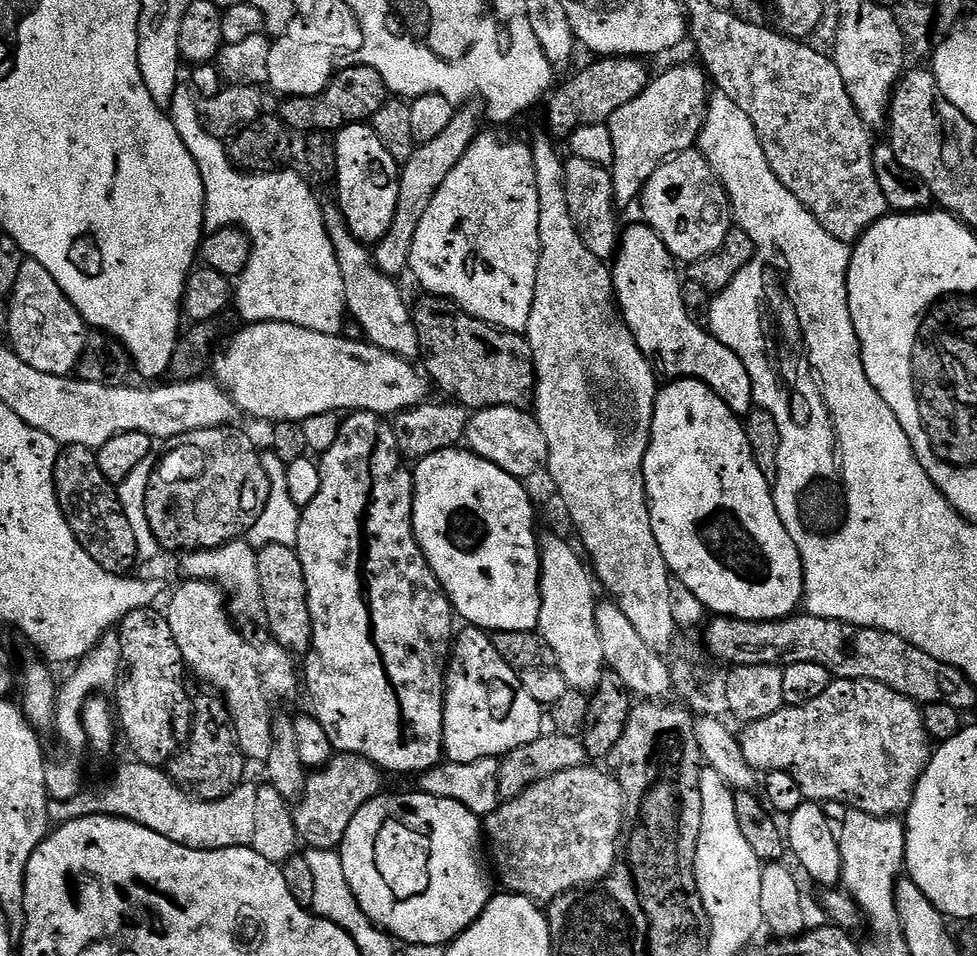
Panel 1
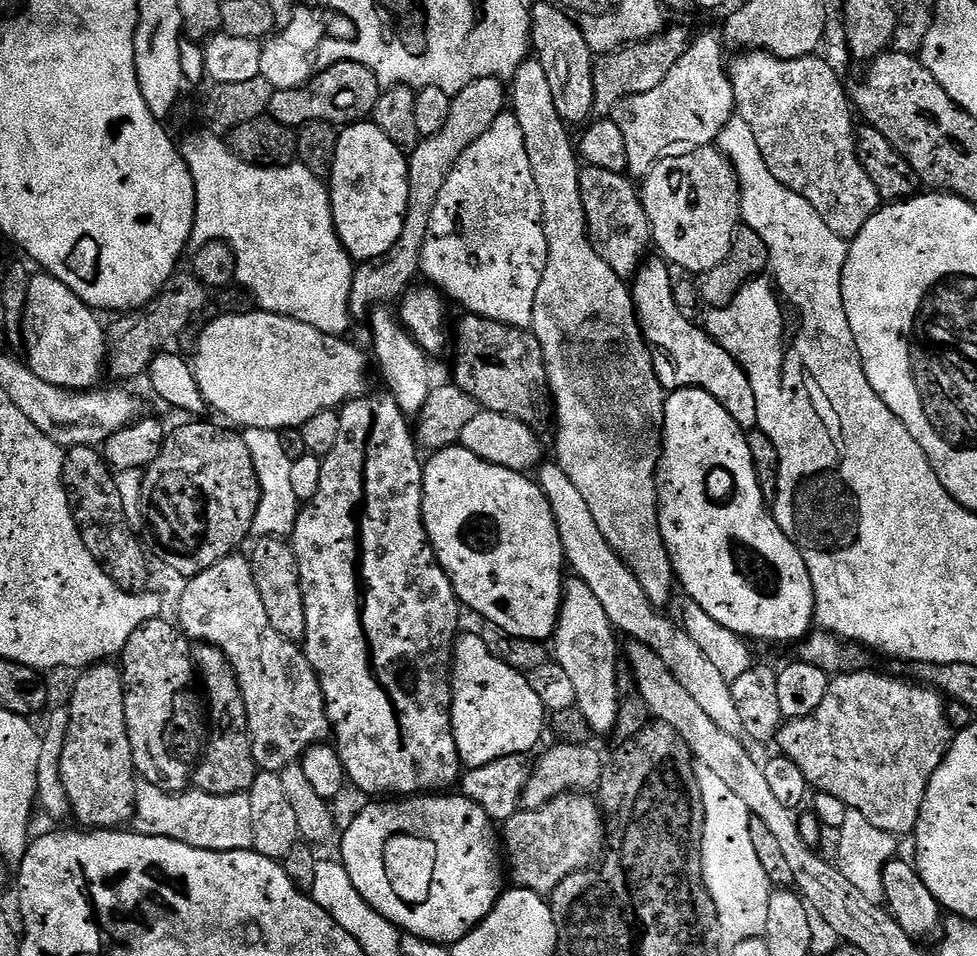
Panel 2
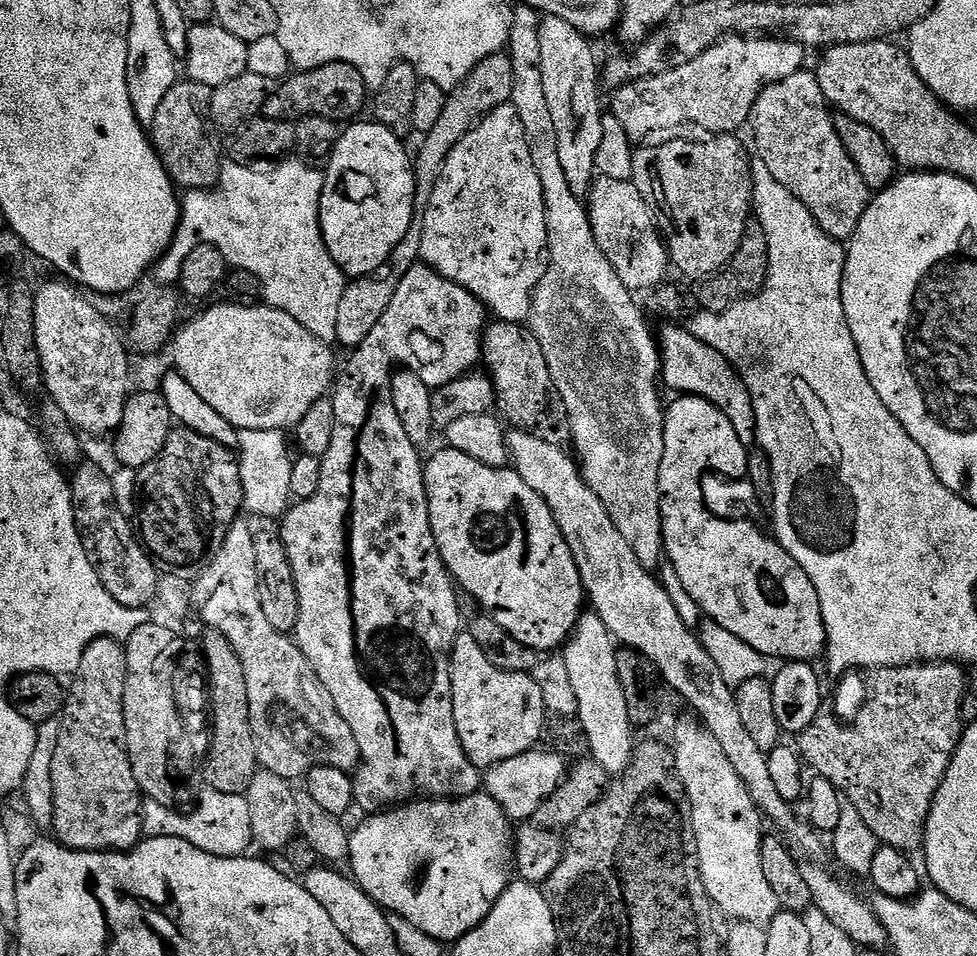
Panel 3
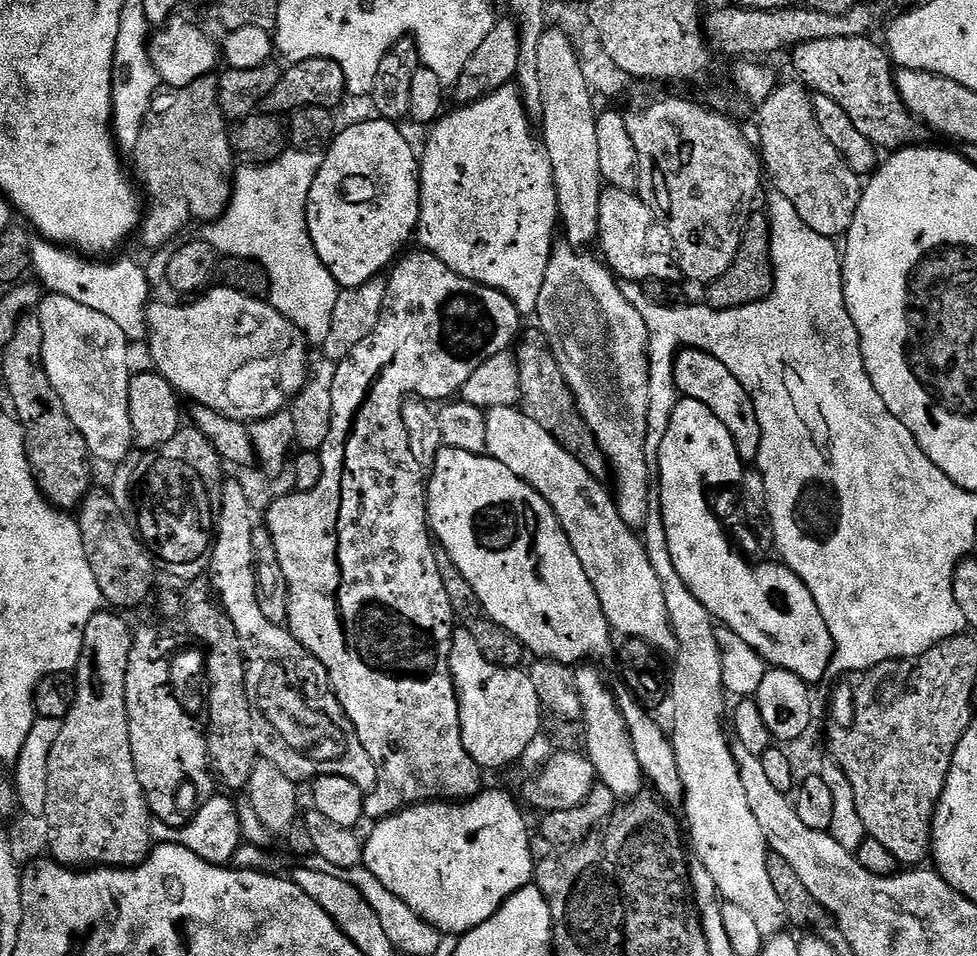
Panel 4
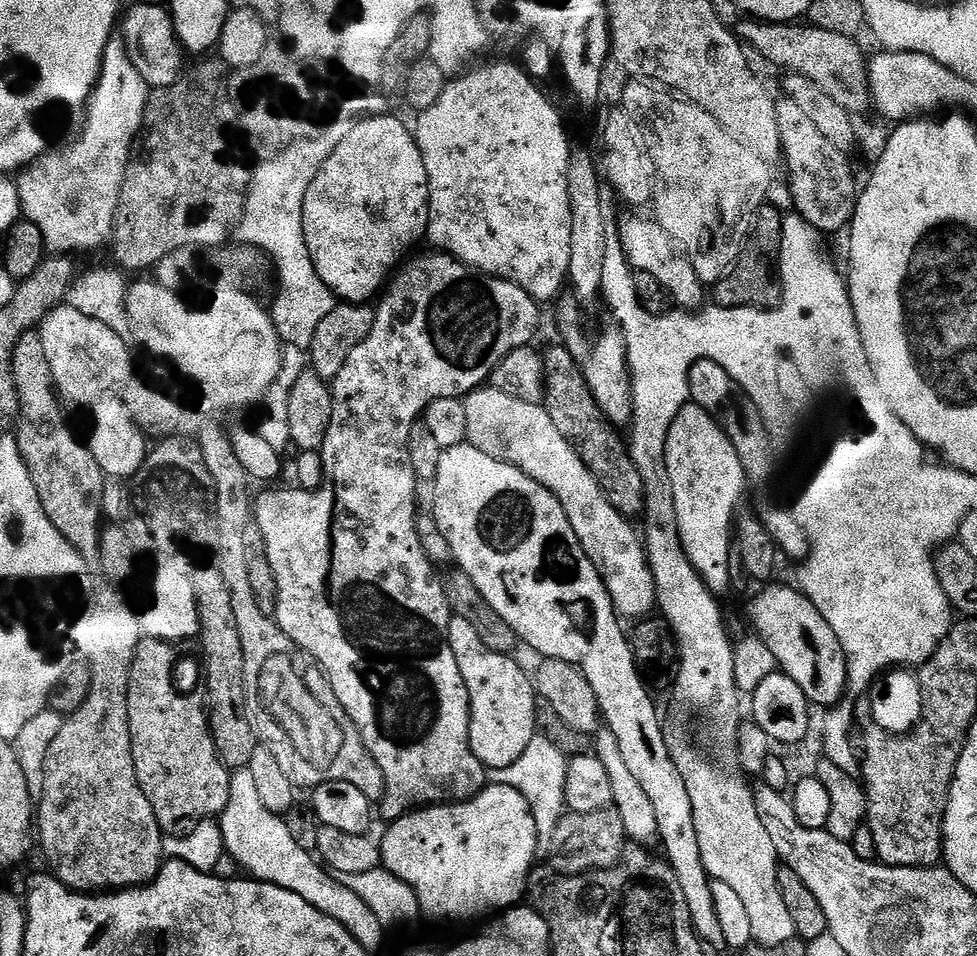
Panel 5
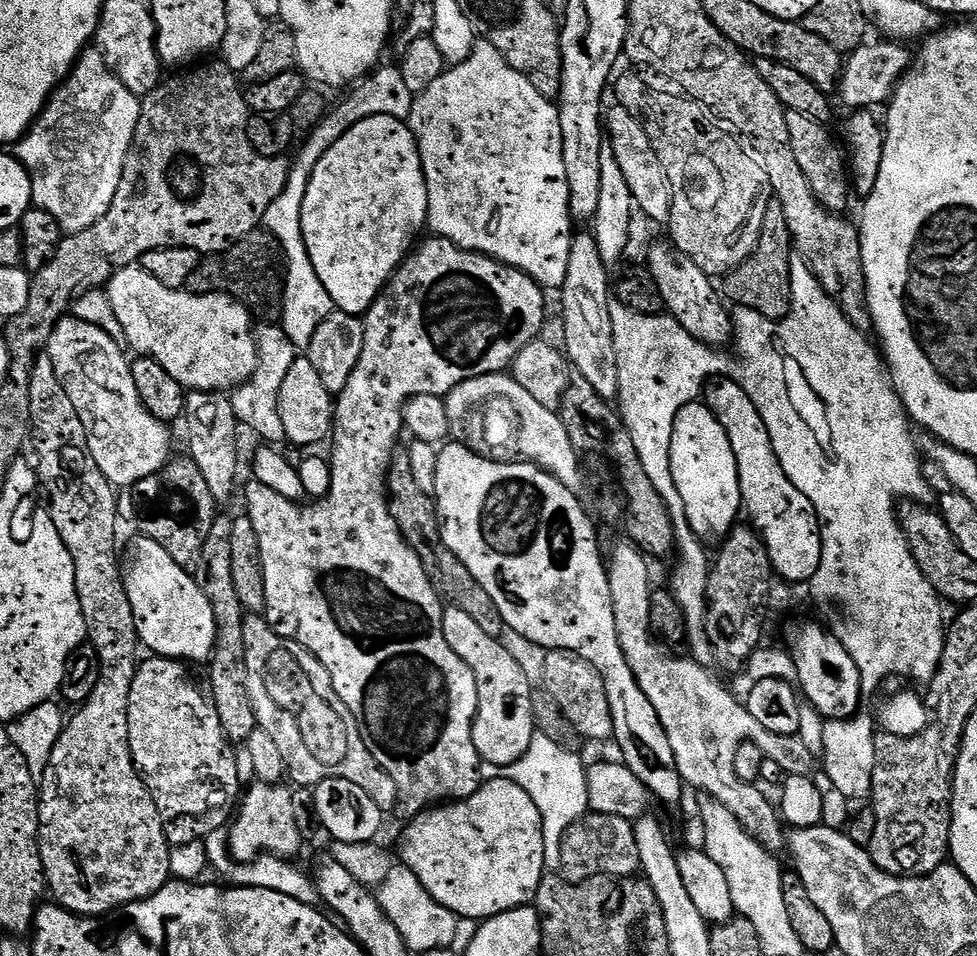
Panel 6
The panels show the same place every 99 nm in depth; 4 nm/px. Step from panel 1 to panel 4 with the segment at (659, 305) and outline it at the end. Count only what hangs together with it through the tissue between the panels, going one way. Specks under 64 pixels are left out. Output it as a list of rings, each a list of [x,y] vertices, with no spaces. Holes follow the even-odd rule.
[[[685,348],[679,353],[672,367],[676,391],[681,397],[702,402],[702,406],[710,406],[710,410],[730,430],[734,438],[734,446],[738,446],[740,459],[745,462],[755,461],[756,455],[760,452],[760,443],[762,442],[762,430],[758,426],[758,414],[754,410],[754,402],[750,394],[726,370],[723,359],[718,356],[711,356],[709,352],[703,352],[697,348]]]

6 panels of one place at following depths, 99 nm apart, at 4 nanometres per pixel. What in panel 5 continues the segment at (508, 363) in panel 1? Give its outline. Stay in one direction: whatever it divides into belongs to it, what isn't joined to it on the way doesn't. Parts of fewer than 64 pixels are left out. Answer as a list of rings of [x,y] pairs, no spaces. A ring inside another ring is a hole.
[[[563,346],[543,349],[544,364],[544,399],[542,407],[548,412],[550,422],[558,426],[558,434],[566,438],[566,442],[582,458],[586,470],[594,474],[600,483],[600,489],[608,497],[610,506],[618,510],[618,514],[636,518],[644,510],[644,487],[642,474],[638,474],[638,466],[634,466],[632,456],[628,452],[625,437],[618,433],[617,425],[609,424],[602,414],[578,362]]]

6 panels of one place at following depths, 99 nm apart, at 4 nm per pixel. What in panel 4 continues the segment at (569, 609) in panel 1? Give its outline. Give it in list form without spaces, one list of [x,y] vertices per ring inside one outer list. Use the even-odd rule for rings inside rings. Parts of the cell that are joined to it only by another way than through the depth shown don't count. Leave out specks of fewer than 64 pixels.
[[[580,666],[575,669],[578,698],[582,698],[582,721],[589,742],[586,755],[594,766],[597,781],[608,787],[616,797],[639,796],[645,789],[646,781],[644,771],[638,766],[638,758],[634,758],[634,746],[622,718],[620,701],[617,693],[608,689],[603,674],[592,667],[596,666]]]

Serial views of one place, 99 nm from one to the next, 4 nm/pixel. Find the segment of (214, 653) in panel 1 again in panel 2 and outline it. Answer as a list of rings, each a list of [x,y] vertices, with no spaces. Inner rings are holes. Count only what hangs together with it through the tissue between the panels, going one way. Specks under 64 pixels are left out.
[[[233,554],[214,562],[210,570],[202,570],[202,574],[191,577],[185,583],[188,585],[180,596],[178,627],[189,641],[209,644],[224,653],[238,678],[238,686],[246,702],[248,737],[256,767],[261,772],[280,773],[286,766],[297,763],[313,744],[327,741],[332,732],[332,723],[328,720],[316,671],[310,666],[299,643],[282,638],[282,634],[270,626],[266,606],[262,606],[262,596],[258,594],[258,586],[254,582],[252,561],[247,555],[240,555]]]

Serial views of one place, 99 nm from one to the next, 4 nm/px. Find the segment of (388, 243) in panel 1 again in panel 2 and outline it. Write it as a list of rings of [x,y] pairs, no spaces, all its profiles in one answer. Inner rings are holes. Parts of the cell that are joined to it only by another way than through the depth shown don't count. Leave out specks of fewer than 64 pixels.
[[[491,76],[490,78],[482,78],[481,80],[470,82],[470,86],[466,86],[462,91],[457,92],[452,97],[450,118],[446,118],[446,126],[442,126],[442,130],[438,130],[438,134],[423,137],[416,149],[408,156],[410,198],[408,199],[408,209],[406,210],[406,218],[402,226],[402,234],[398,234],[398,242],[394,242],[394,246],[390,246],[390,250],[386,250],[384,256],[380,256],[376,260],[363,261],[353,271],[352,289],[350,290],[350,310],[353,317],[367,317],[373,308],[391,305],[393,303],[391,300],[399,301],[404,293],[413,287],[415,280],[412,279],[418,276],[420,272],[420,250],[428,233],[430,214],[434,210],[434,202],[438,202],[438,194],[442,190],[442,186],[446,186],[446,178],[450,174],[450,170],[454,170],[458,158],[462,158],[465,150],[475,140],[482,138],[482,134],[486,134],[486,130],[490,130],[494,118],[498,118],[506,111],[506,88],[505,85],[503,88],[500,84],[503,83],[497,77]]]

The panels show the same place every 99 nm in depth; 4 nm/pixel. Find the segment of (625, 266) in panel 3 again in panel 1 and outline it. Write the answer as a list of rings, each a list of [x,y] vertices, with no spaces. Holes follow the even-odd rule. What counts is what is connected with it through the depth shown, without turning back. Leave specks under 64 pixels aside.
[[[569,155],[564,160],[566,202],[570,205],[570,218],[574,218],[580,237],[586,242],[586,250],[594,254],[594,258],[608,262],[615,257],[616,249],[622,235],[621,225],[616,225],[616,211],[618,205],[614,198],[611,171],[602,166],[594,166],[594,162],[585,162],[584,159]]]

